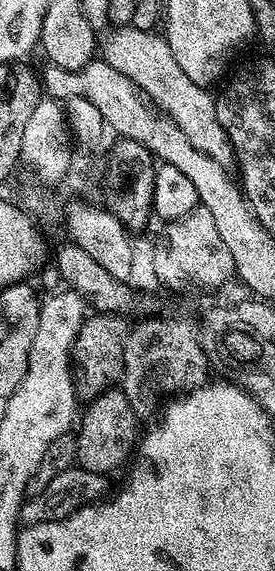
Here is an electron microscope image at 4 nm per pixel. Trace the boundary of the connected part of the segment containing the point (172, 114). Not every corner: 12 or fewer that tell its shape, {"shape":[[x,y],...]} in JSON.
{"shape":[[118,26],[99,46],[199,152],[232,163],[214,95],[164,36]]}

